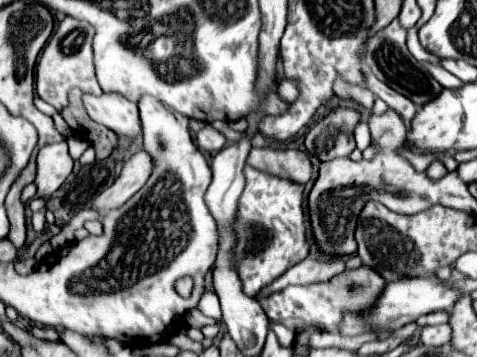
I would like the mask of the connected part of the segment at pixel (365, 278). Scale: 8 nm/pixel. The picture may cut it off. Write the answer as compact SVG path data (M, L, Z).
M361 267L355 271L345 271L337 277L333 277L329 283L315 283L315 285L289 285L279 293L273 293L269 297L259 299L259 303L263 305L265 313L269 319L273 321L281 321L281 319L303 319L307 329L321 329L321 331L333 331L337 329L337 325L341 323L343 311L365 311L369 309L375 299L379 297L379 293L385 287L385 279L369 269L369 267Z

